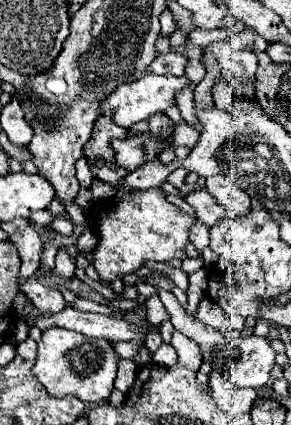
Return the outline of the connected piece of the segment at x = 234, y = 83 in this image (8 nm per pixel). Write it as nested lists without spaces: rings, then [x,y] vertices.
[[[244,28],[244,32],[236,34],[234,38],[212,42],[204,48],[204,52],[212,54],[220,64],[222,76],[230,82],[236,100],[256,100],[254,72],[258,58],[252,54],[252,50],[244,50],[246,44],[254,42],[254,38],[256,32]]]

